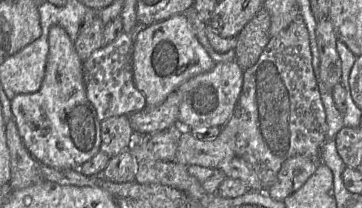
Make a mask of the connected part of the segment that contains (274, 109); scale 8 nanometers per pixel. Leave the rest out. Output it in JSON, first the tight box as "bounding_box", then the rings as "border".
{"bounding_box":[232,17,327,190],"border":[[[302,17],[270,37],[258,61],[243,71],[241,94],[232,114],[237,109],[240,110],[243,131],[237,137],[236,154],[251,165],[258,175],[262,190],[268,190],[275,183],[278,172],[287,159],[297,155],[320,158],[320,148],[327,132],[326,114],[313,71],[309,33]]]}

